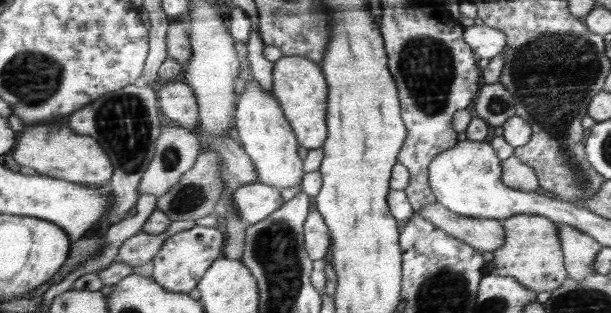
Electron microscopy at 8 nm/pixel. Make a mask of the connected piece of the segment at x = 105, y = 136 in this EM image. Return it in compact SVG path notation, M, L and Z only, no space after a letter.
M128 85L116 92L107 93L106 96L99 97L81 109L80 113L72 115L70 126L79 134L96 137L108 153L112 153L112 161L116 161L116 177L110 180L110 189L116 189L120 193L120 205L116 209L110 208L106 212L100 224L107 227L120 223L128 217L128 211L135 207L139 201L139 185L142 183L143 173L150 167L155 155L155 143L159 139L160 123L158 123L158 113L156 113L156 95L150 86L137 87Z

